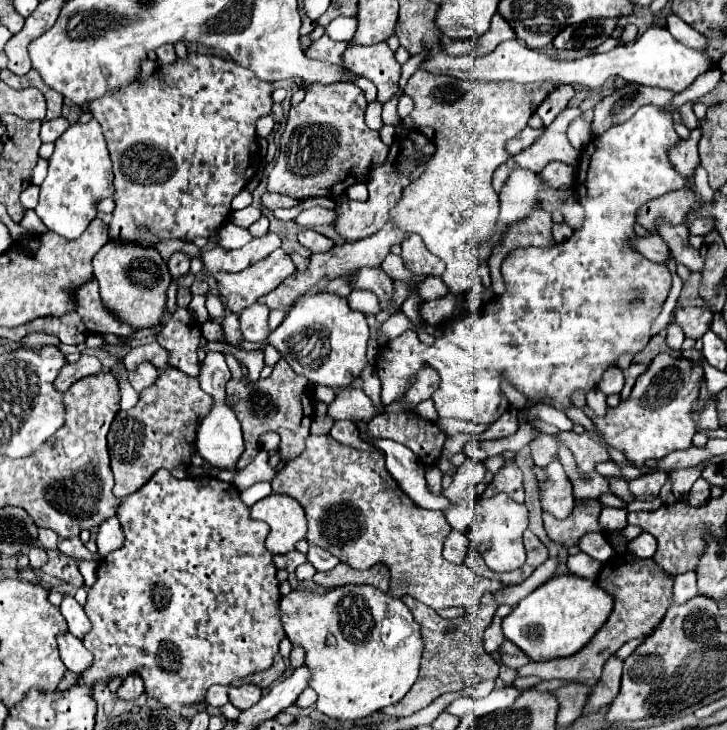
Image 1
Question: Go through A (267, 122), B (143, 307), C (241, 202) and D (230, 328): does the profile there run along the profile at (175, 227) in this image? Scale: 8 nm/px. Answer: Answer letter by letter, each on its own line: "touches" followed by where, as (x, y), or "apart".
A: touches (256, 122)
B: touches (132, 243)
C: touches (233, 198)
D: apart

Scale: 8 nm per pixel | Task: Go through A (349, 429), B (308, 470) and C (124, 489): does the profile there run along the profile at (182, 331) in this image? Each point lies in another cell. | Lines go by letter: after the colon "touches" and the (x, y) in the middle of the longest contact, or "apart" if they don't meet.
A: apart
B: apart
C: touches (183, 371)

